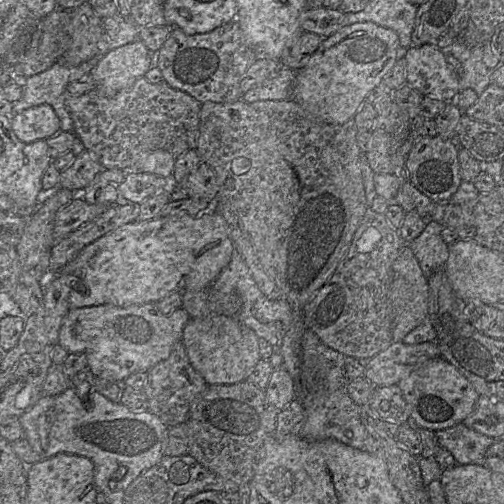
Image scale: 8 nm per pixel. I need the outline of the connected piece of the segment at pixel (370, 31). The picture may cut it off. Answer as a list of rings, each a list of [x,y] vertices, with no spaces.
[[[374,22],[347,25],[325,38],[308,64],[297,70],[292,99],[316,120],[343,124],[353,119],[370,92],[397,60],[398,35]]]

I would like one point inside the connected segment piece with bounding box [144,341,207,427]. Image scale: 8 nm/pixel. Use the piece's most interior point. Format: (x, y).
(173, 384)

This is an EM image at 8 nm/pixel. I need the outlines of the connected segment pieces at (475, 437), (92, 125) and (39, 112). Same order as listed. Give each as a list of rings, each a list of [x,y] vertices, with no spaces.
[[[462,423],[436,431],[436,436],[440,446],[450,451],[460,465],[484,466],[487,449],[499,440],[480,434]]]
[[[141,77],[132,86],[114,96],[104,95],[97,88],[80,96],[72,96],[66,92],[65,103],[74,123],[75,135],[86,151],[97,156],[105,170],[133,167],[156,150],[168,151],[177,158],[189,150],[196,149],[198,144],[201,103],[166,82],[152,83]]]
[[[49,104],[28,108],[11,116],[12,130],[24,143],[33,143],[57,135],[60,119]]]

